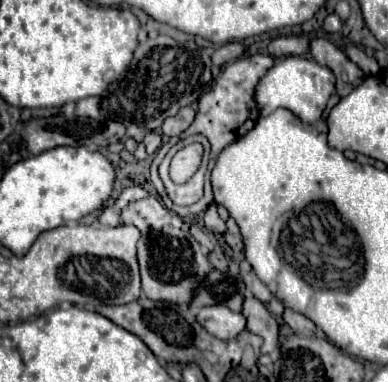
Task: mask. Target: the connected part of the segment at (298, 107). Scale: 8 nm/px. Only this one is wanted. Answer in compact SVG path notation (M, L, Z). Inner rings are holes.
M284 57L284 59L278 59L274 67L260 79L260 85L256 89L256 101L260 105L262 115L268 115L284 107L292 111L296 117L300 117L304 123L316 123L322 117L326 103L336 89L334 83L336 83L334 73L324 65L318 65L314 59Z

